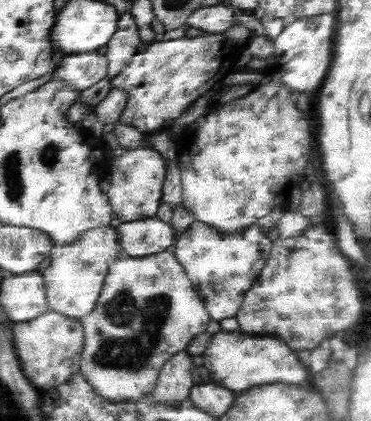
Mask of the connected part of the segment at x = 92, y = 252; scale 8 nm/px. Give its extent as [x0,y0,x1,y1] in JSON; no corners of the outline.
[43,227,124,319]

